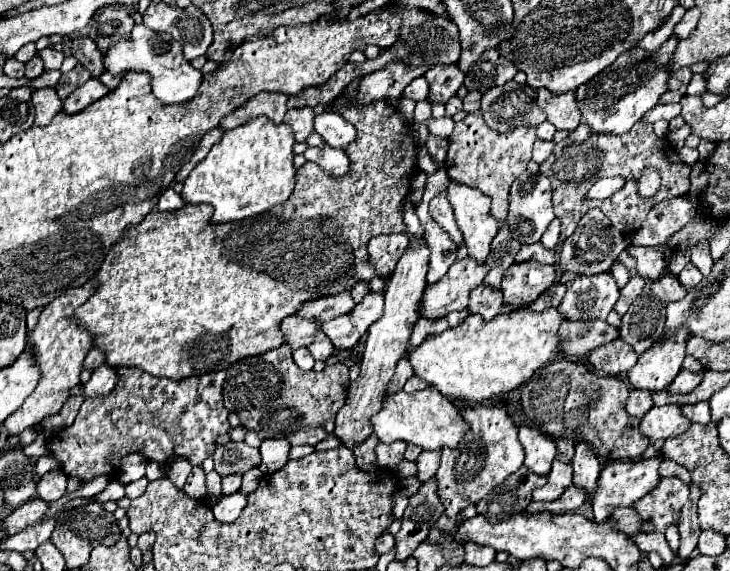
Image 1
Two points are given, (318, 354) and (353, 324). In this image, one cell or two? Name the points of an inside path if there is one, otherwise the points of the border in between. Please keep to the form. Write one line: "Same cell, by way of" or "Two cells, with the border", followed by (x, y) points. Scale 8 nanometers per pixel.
Two cells, with the border (321, 330), (327, 335), (327, 338), (329, 338), (329, 340), (332, 342), (332, 345), (337, 350)

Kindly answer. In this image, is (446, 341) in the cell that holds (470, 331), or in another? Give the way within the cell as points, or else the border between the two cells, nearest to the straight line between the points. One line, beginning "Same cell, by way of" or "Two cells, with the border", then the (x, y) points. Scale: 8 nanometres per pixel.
Same cell, by way of (462, 344)

